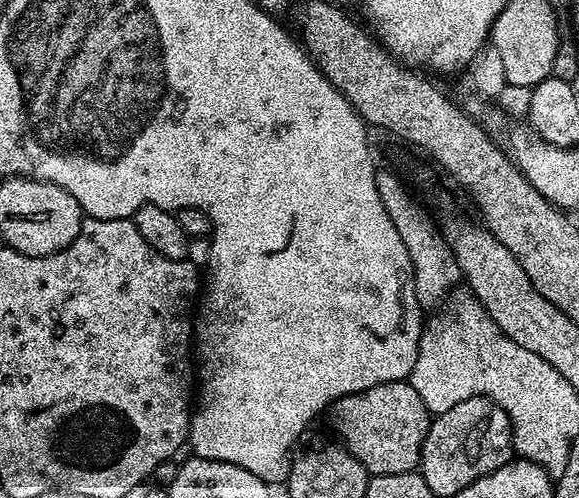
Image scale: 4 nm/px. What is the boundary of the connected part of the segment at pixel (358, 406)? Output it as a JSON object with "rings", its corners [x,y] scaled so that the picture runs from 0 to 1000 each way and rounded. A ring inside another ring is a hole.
{"rings":[[[706,767],[656,769],[611,793],[596,793],[591,801],[582,803],[580,825],[582,857],[589,863],[587,888],[596,904],[606,908],[625,930],[639,956],[722,944],[731,886],[741,867],[744,835],[741,823],[731,813],[731,797],[724,797],[724,789],[717,789],[717,781]]]}

